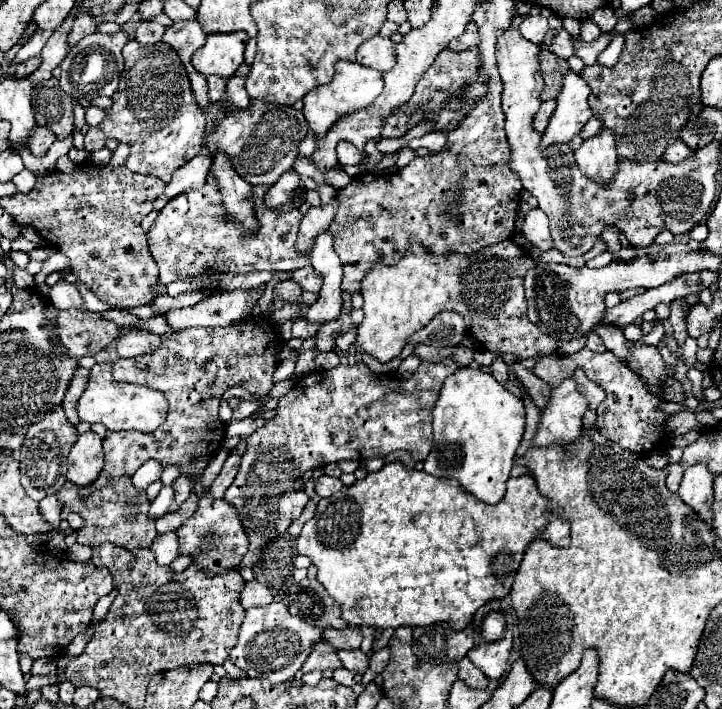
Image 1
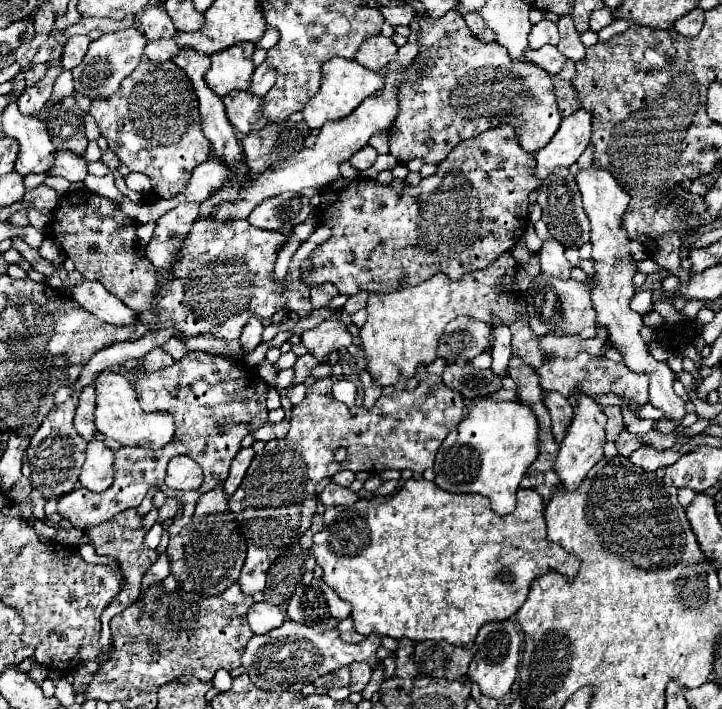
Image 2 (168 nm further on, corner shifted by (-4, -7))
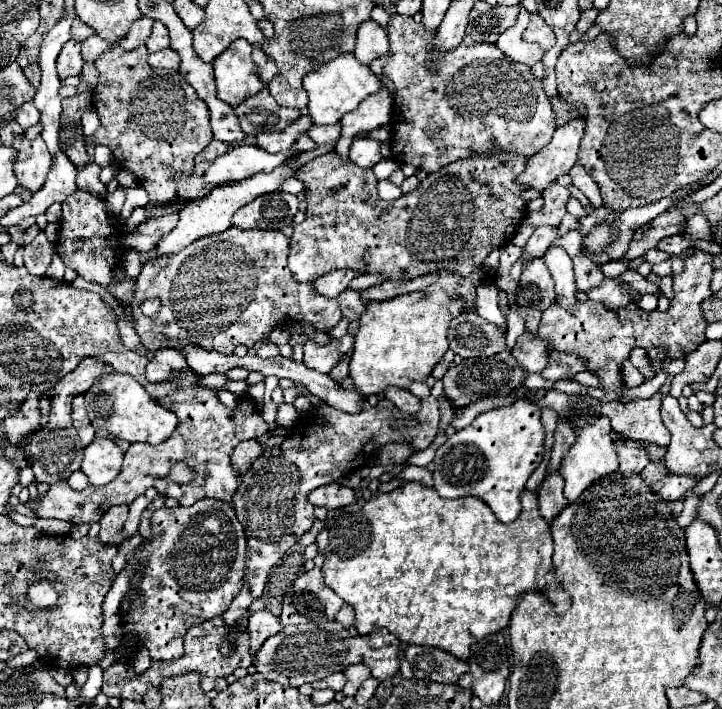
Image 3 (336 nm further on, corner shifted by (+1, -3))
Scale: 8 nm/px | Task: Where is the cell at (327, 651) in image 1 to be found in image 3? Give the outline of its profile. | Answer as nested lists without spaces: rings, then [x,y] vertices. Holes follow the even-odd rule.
[[[336,673],[336,675],[328,675],[328,679],[320,679],[316,683],[312,683],[314,689],[332,689],[332,691],[342,691],[346,683],[344,673]]]

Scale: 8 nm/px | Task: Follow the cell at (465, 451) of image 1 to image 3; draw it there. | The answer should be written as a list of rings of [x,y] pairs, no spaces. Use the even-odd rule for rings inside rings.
[[[528,399],[482,413],[470,427],[454,433],[438,447],[434,489],[444,499],[478,497],[494,511],[498,521],[512,523],[520,515],[520,493],[544,457],[544,437],[540,407]]]

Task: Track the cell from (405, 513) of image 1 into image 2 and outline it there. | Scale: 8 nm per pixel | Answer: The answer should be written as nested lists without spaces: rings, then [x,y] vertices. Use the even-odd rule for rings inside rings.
[[[407,479],[405,485],[401,487],[401,491],[393,497],[389,497],[389,501],[385,503],[375,503],[373,499],[359,499],[355,505],[351,505],[349,509],[343,511],[343,507],[327,507],[327,511],[323,513],[323,531],[313,535],[313,547],[311,553],[317,561],[317,565],[323,569],[323,581],[345,601],[351,603],[351,619],[355,623],[355,631],[361,635],[369,635],[369,633],[379,633],[379,635],[387,635],[393,639],[411,639],[411,641],[449,641],[451,645],[457,647],[471,647],[477,631],[481,625],[489,623],[489,621],[503,621],[509,619],[525,601],[529,585],[535,577],[539,577],[539,565],[541,569],[561,569],[563,563],[567,561],[567,551],[557,545],[557,543],[549,543],[545,539],[545,519],[543,519],[543,499],[531,491],[531,489],[519,489],[517,491],[517,509],[511,515],[499,517],[491,511],[489,499],[483,495],[457,495],[457,493],[449,493],[439,489],[433,481],[415,481],[415,479]]]

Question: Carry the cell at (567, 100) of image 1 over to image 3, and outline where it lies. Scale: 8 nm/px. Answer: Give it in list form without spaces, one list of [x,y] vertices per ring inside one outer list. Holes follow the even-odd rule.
[[[584,119],[568,121],[564,127],[558,127],[552,141],[528,157],[524,173],[518,175],[518,183],[536,191],[544,191],[556,177],[568,173],[578,161],[578,145],[584,135]]]

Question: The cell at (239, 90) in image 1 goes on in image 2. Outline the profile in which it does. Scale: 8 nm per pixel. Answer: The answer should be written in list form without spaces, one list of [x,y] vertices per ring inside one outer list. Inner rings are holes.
[[[263,63],[253,73],[249,93],[251,95],[257,95],[257,97],[263,97],[273,87],[273,83],[275,83],[275,71]]]

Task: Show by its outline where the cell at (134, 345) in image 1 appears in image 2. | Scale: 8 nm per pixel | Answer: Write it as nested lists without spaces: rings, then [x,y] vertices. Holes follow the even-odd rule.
[[[161,347],[149,351],[149,355],[143,357],[143,369],[145,369],[145,371],[157,371],[157,369],[169,367],[169,365],[173,365],[173,363],[175,363],[173,357],[171,357],[167,351],[163,351]]]

